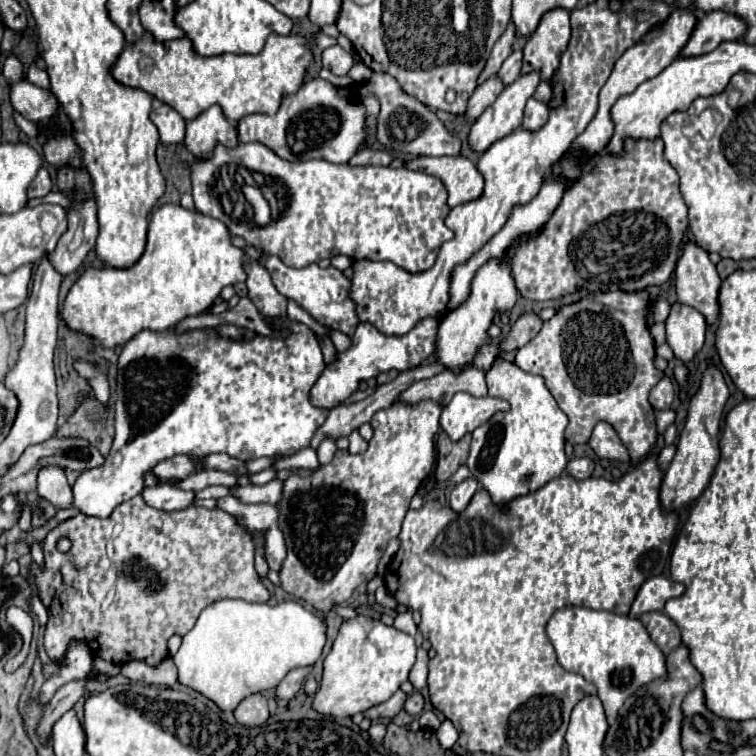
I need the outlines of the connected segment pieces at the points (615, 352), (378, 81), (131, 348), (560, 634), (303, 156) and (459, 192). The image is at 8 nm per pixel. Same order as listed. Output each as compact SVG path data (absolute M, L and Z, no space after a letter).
M593 293L579 303L565 305L517 351L515 365L525 373L541 375L561 411L569 417L565 429L569 443L587 443L595 423L605 421L617 431L633 461L645 459L653 449L657 429L647 397L661 381L663 371L653 365L655 347L647 329L647 309L647 293Z
M373 73L371 81L367 81L363 87L353 89L357 97L365 97L369 93L375 93L381 101L381 113L379 113L379 125L377 125L377 141L395 155L459 155L461 153L461 139L451 133L439 117L423 105L417 97L405 93L401 85L395 81L395 77L387 73Z
M247 261L245 269L247 269L247 281L245 281L245 283L247 283L247 287L249 287L249 291L251 291L251 301L253 301L253 305L257 307L259 315L261 315L265 321L267 321L267 319L273 319L273 321L267 323L267 325L269 325L275 333L277 333L279 329L287 329L289 333L287 333L287 335L277 335L277 337L253 335L251 339L247 339L247 337L231 339L231 337L221 337L221 335L217 335L215 327L207 327L207 329L187 329L187 331L183 331L183 333L175 333L175 327L171 327L171 329L167 329L167 331L163 331L163 333L143 329L143 331L139 331L137 335L133 335L133 337L123 345L123 351L121 351L119 361L117 361L119 373L117 373L117 403L115 403L115 439L113 439L111 453L107 455L107 459L105 459L105 463L103 463L101 467L95 467L95 469L91 469L91 471L85 471L85 473L75 481L75 485L73 485L75 507L81 509L81 513L93 515L93 517L109 517L111 511L113 511L119 503L123 503L123 501L127 501L127 499L131 499L131 497L135 497L135 495L139 495L139 493L143 491L143 487L145 487L145 475L151 473L153 467L155 467L157 463L167 461L167 459L171 459L171 457L175 457L175 455L197 455L197 457L203 457L203 455L211 455L211 453L225 451L225 453L229 453L231 457L243 457L243 461L251 461L251 459L275 457L275 455L285 455L285 457L289 457L289 455L295 455L297 451L309 447L309 441L311 441L313 433L325 423L325 419L327 419L327 415L329 415L329 409L315 407L315 405L311 403L311 399L309 399L311 387L315 385L315 381L321 377L321 373L323 373L323 369L325 369L325 361L323 361L323 353L321 353L319 341L317 341L315 333L313 333L307 325L289 319L289 315L287 315L287 297L283 297L283 295L275 289L275 285L273 285L273 281L271 281L267 269L263 269L257 261Z
M569 605L569 607L563 607L563 609L553 613L553 617L547 623L547 637L549 637L549 641L557 653L559 665L569 673L579 673L581 677L585 677L587 681L591 681L597 687L599 699L603 703L605 717L607 717L609 725L617 721L617 713L623 707L623 701L631 693L635 693L643 685L667 675L667 657L651 641L643 623L639 619L631 619L627 615L617 615L611 611L595 611L595 609L587 609L587 607Z
M315 77L303 83L297 93L285 95L275 115L247 115L237 123L239 141L259 141L287 161L325 159L347 163L367 141L367 109L359 99L339 95L339 89Z
M417 157L405 167L439 177L449 191L451 207L475 201L483 193L483 175L465 157Z

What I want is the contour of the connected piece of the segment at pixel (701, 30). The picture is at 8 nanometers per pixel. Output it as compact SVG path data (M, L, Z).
M705 13L697 19L697 25L681 49L683 57L697 57L715 49L721 41L737 41L743 33L743 21L731 17L731 13Z

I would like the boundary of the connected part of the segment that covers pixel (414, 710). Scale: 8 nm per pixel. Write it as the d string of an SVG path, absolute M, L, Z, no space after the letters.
M415 691L415 693L411 693L411 695L407 697L407 701L405 701L405 711L411 713L411 715L419 715L419 713L423 711L423 705L425 705L423 695L421 695L419 691Z

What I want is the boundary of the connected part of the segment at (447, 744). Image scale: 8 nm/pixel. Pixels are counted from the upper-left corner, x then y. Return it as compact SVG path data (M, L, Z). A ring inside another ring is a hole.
M449 719L441 721L441 727L437 729L437 737L443 749L451 749L457 743L457 729Z

